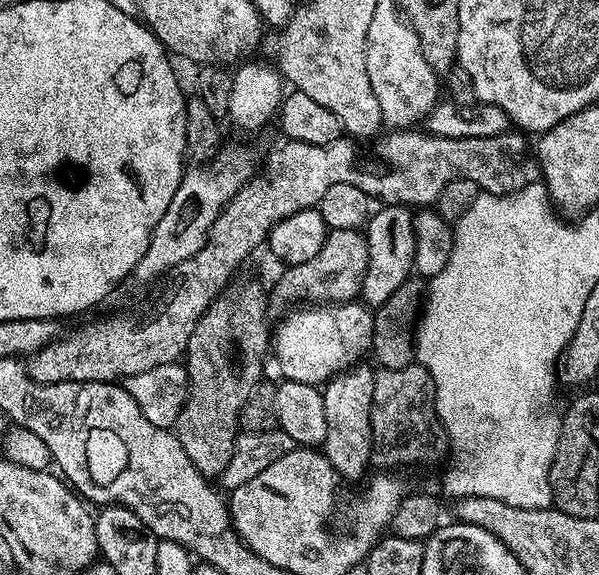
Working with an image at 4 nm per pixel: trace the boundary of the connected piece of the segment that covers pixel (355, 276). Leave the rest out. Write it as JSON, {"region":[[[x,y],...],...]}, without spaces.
{"region":[[[359,229],[354,230],[329,230],[324,237],[322,249],[313,256],[311,260],[306,260],[306,264],[287,267],[284,275],[276,282],[271,297],[277,298],[280,302],[292,302],[297,298],[300,304],[339,304],[351,302],[360,298],[360,288],[362,280],[366,276],[366,264],[368,263],[368,239]]]}

